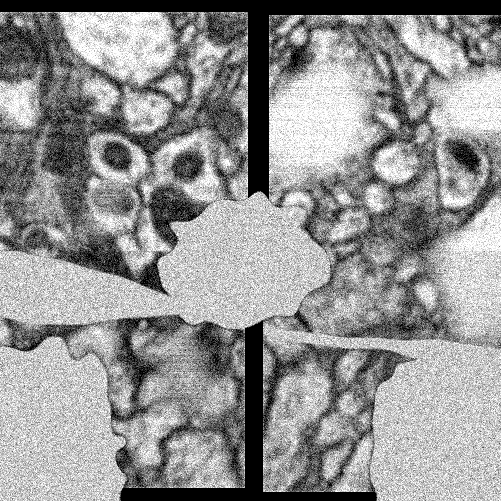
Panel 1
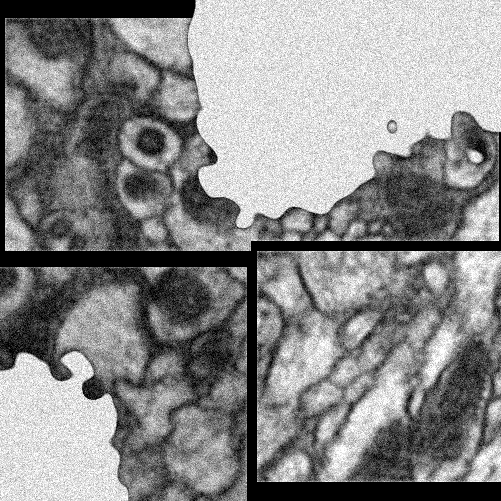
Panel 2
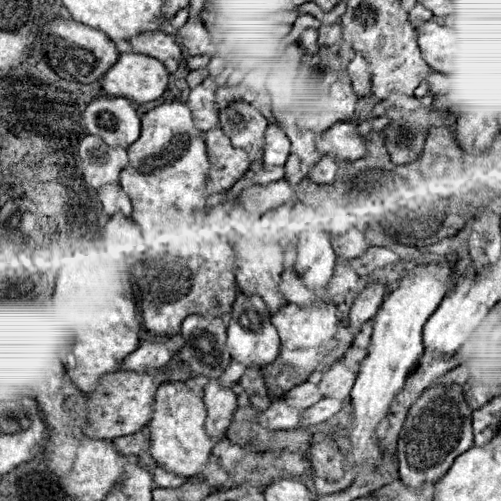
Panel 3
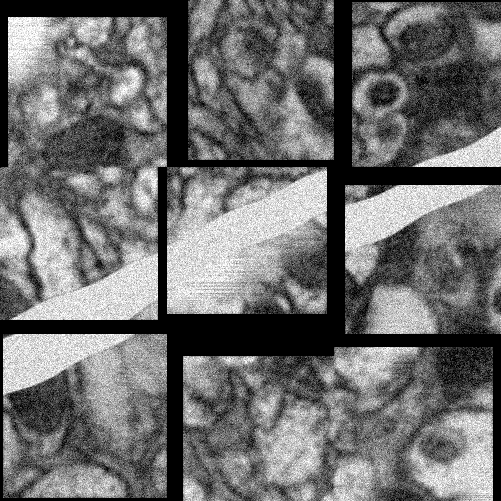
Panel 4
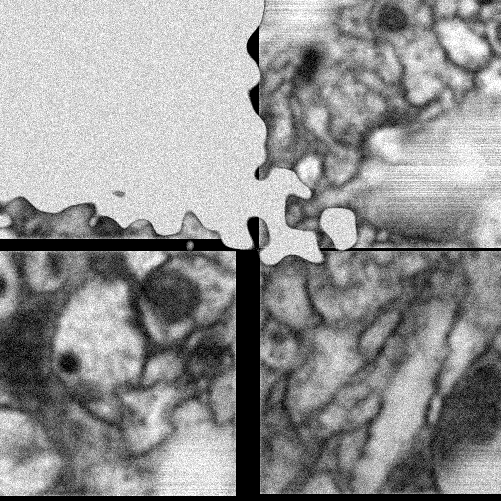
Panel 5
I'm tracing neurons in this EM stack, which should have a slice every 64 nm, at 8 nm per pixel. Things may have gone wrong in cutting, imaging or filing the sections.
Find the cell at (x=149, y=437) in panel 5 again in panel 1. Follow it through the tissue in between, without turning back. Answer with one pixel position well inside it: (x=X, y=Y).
(x=143, y=436)

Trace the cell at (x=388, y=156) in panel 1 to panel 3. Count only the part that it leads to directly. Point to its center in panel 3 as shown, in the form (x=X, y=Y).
(x=341, y=143)

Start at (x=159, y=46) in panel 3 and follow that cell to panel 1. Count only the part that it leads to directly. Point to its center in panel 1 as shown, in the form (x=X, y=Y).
(x=174, y=84)

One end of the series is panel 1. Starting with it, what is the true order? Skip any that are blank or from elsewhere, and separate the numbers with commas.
1, 2, 5, 4, 3

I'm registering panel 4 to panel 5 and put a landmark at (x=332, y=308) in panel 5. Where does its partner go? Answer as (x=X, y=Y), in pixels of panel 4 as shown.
(x=151, y=230)

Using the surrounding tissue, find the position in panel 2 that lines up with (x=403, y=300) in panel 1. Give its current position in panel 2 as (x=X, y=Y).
(x=411, y=282)

